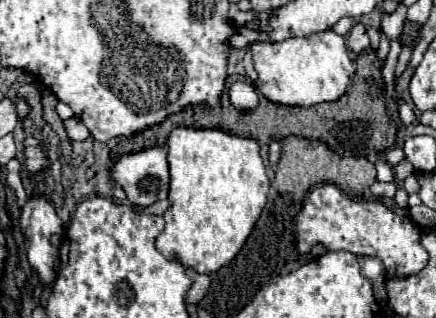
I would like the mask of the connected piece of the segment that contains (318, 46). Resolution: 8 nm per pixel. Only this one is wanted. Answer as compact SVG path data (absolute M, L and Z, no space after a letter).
M331 29L311 37L283 41L279 45L251 45L251 53L259 75L255 87L269 101L281 105L309 107L323 101L337 101L345 95L355 75L355 65L345 47L345 39Z

